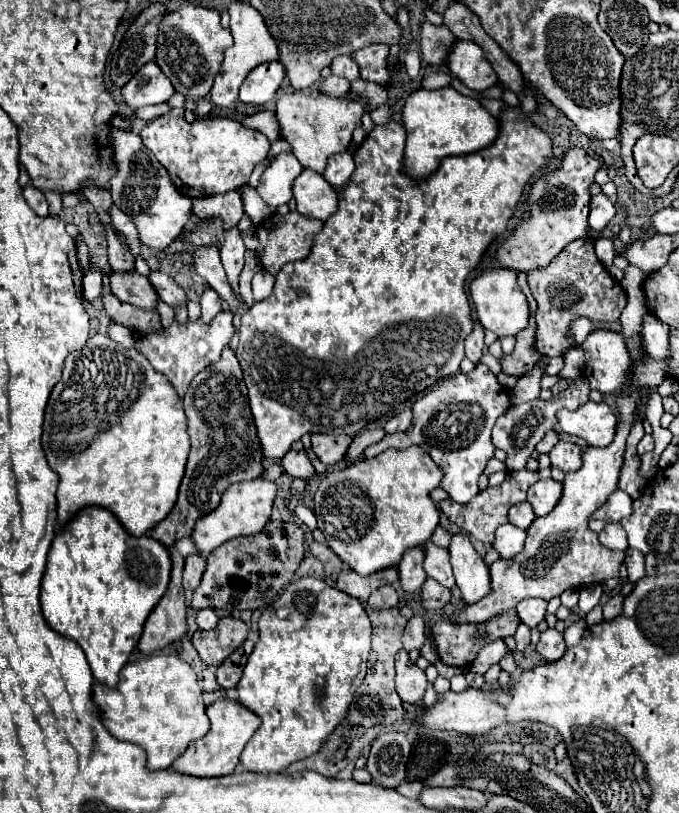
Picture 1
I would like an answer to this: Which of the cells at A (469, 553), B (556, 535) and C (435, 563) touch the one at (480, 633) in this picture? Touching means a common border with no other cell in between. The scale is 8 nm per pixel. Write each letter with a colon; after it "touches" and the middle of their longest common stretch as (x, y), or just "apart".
A: apart
B: touches (478, 622)
C: apart

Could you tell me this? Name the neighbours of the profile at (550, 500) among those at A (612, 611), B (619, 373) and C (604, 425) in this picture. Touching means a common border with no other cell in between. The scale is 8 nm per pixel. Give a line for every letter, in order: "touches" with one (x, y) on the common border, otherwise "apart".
A: apart
B: apart
C: apart

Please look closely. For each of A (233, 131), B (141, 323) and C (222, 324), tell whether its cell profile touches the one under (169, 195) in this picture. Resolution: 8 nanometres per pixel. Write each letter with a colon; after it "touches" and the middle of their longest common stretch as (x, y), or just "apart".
A: touches (163, 166)
B: apart
C: apart

